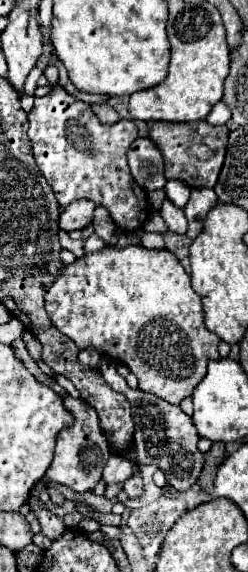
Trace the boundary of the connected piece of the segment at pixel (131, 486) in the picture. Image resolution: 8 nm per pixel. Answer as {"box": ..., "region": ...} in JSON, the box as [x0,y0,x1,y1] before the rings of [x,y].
{"box":[123,464,143,500],"region":[[[135,464],[135,468],[137,468],[137,470],[135,470],[135,476],[123,484],[123,490],[129,494],[131,500],[137,498],[137,496],[143,492],[143,482],[141,482],[141,474],[139,474],[139,466]]]}

